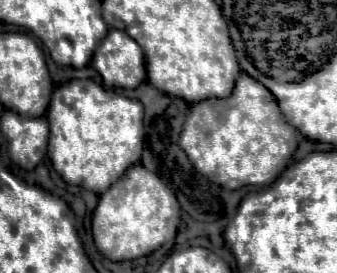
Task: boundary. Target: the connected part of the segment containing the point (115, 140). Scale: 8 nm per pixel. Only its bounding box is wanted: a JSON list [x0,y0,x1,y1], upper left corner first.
[47,80,143,194]

